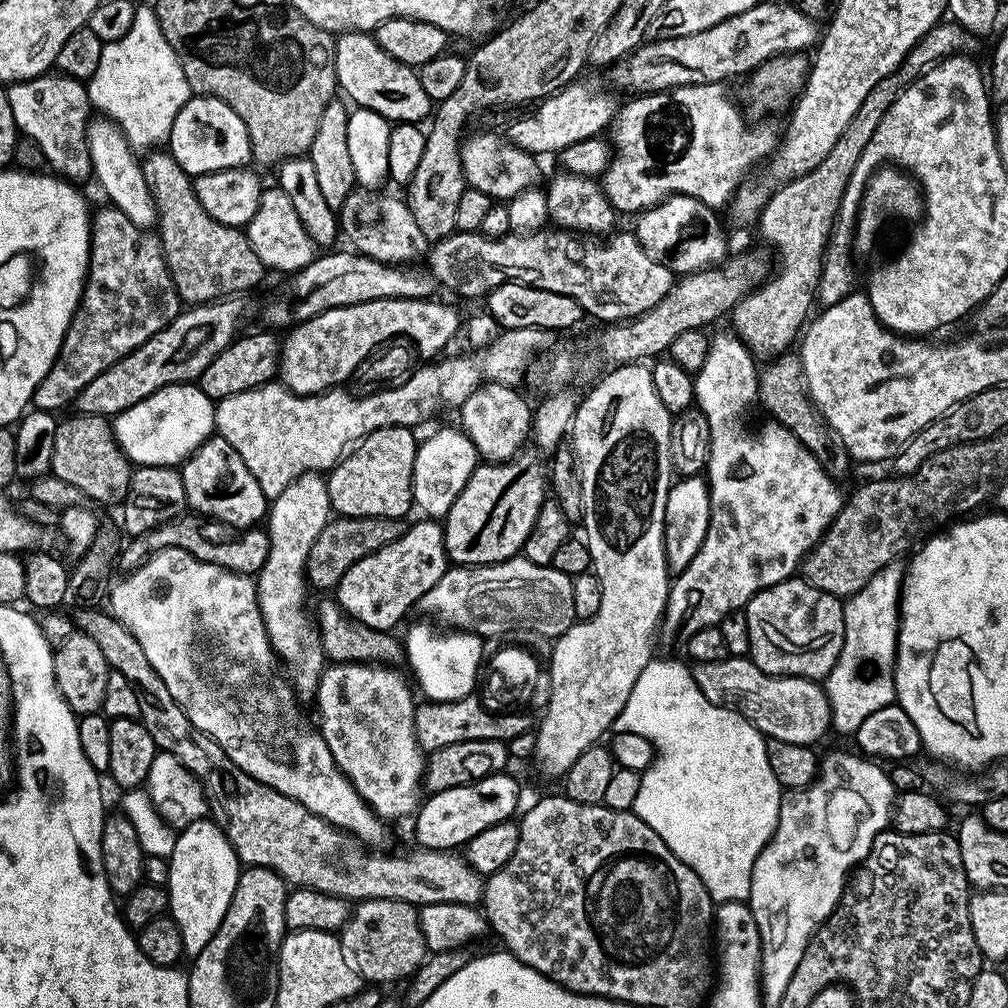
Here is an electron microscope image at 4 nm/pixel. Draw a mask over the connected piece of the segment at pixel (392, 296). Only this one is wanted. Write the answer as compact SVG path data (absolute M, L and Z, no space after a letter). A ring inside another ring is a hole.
M545 226L534 232L523 234L509 234L506 236L485 236L483 232L454 231L451 236L442 237L429 247L426 253L428 272L420 266L401 266L399 264L385 264L382 260L375 260L369 256L362 256L355 250L336 252L328 250L317 255L302 270L291 273L288 288L284 288L264 308L265 325L273 329L287 329L298 325L303 320L314 318L326 310L334 310L342 306L354 306L362 302L375 300L422 300L433 295L436 280L444 288L457 292L460 296L487 297L498 286L503 284L525 284L542 290L554 290L554 294L566 294L574 298L584 307L589 317L593 316L600 322L619 322L631 320L633 316L640 316L650 310L672 289L674 273L666 264L656 260L640 245L635 231L613 231L603 239L583 232L571 232L567 228Z

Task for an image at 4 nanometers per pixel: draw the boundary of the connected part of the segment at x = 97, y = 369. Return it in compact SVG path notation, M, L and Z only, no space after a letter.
M111 206L103 207L97 212L95 209L91 217L92 240L88 243L88 275L84 277L84 293L80 296L80 305L72 315L56 361L50 366L46 378L38 382L32 395L31 407L41 408L43 412L56 414L59 413L59 408L64 408L67 404L69 407L82 386L87 386L92 379L98 378L98 374L102 374L102 370L109 368L116 360L126 358L126 354L162 331L182 311L182 301L168 272L159 239L136 226L122 210Z

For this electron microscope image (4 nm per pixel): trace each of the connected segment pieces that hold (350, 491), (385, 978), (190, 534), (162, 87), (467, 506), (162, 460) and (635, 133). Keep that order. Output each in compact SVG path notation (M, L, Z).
M383 428L374 430L374 434L370 434L365 440L355 445L326 476L333 513L342 516L385 516L395 520L407 517L407 512L413 511L414 508L412 475L418 447L416 434L411 428Z
M378 898L377 900L359 901L349 911L348 921L339 933L342 954L352 963L353 968L360 973L361 981L372 986L385 986L391 980L407 981L422 966L425 956L429 955L426 942L422 938L422 926L417 905L407 904L401 900Z
M181 514L160 524L154 530L143 532L141 536L133 536L127 541L128 549L121 551L118 560L127 566L135 566L148 559L153 552L162 548L181 548L202 562L210 562L214 566L222 566L231 572L240 572L243 576L255 577L266 562L266 554L270 554L268 533L263 527L235 528L221 520L213 520L211 516L199 514Z
M137 7L134 26L122 38L105 43L98 70L86 81L86 87L93 109L113 120L133 149L152 150L167 141L178 110L190 99L190 89L166 34L162 34L155 7Z
M536 450L528 451L517 452L511 460L477 463L462 494L458 494L454 506L450 506L447 516L442 520L446 554L453 565L497 564L503 560L511 560L523 549L526 534L530 534L530 526L534 526L534 518L538 518L538 510L546 499L546 468L545 465L544 468L540 465L541 453Z
M195 383L171 384L120 412L111 421L112 433L124 457L133 465L183 465L216 432L216 404Z
M717 82L714 84L687 84L686 86L678 86L677 88L665 88L663 92L650 92L647 94L637 95L636 100L632 100L629 104L621 103L618 111L610 125L610 143L614 149L612 161L608 163L608 168L602 175L602 183L604 193L610 198L610 202L616 207L617 213L632 212L631 214L639 214L646 208L653 208L655 204L660 204L666 197L673 194L682 196L693 196L702 201L707 208L720 210L731 201L732 196L736 193L737 188L744 183L748 172L752 168L752 164L767 161L772 153L776 151L778 143L778 132L772 128L767 128L764 124L756 124L752 129L748 129L748 124L744 121L742 113L736 109L734 101L728 97L728 92L723 83Z

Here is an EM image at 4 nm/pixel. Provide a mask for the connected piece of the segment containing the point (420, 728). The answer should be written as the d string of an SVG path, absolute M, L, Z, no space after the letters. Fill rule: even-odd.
M473 694L454 702L428 700L416 705L416 737L425 753L442 750L442 746L454 746L454 742L478 742L479 740L503 740L513 742L519 736L533 731L534 720L524 712L491 712Z

